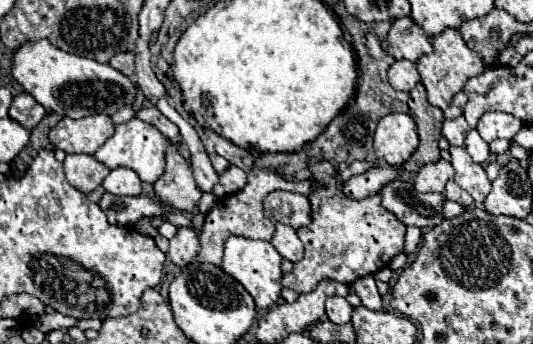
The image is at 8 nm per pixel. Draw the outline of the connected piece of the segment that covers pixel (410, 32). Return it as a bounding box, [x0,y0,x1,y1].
[387,16,433,62]

